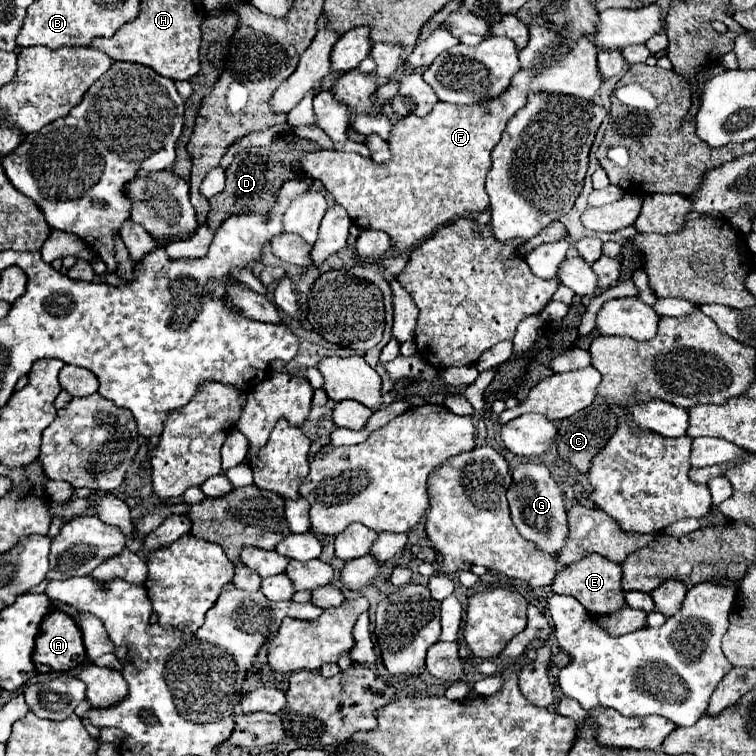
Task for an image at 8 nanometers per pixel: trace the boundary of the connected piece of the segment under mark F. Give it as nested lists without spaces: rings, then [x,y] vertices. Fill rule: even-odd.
[[[542,14],[530,22],[528,30],[528,46],[518,52],[520,70],[498,98],[472,106],[436,102],[432,112],[422,118],[400,118],[394,122],[388,138],[392,158],[384,164],[376,164],[372,158],[356,152],[320,148],[302,156],[304,174],[324,182],[334,202],[346,208],[358,228],[386,232],[394,252],[416,248],[446,222],[486,212],[490,198],[484,182],[492,166],[490,152],[500,142],[508,120],[526,106],[528,94],[570,94],[592,100],[602,84],[596,70],[596,48],[586,36],[570,40],[556,32]]]

